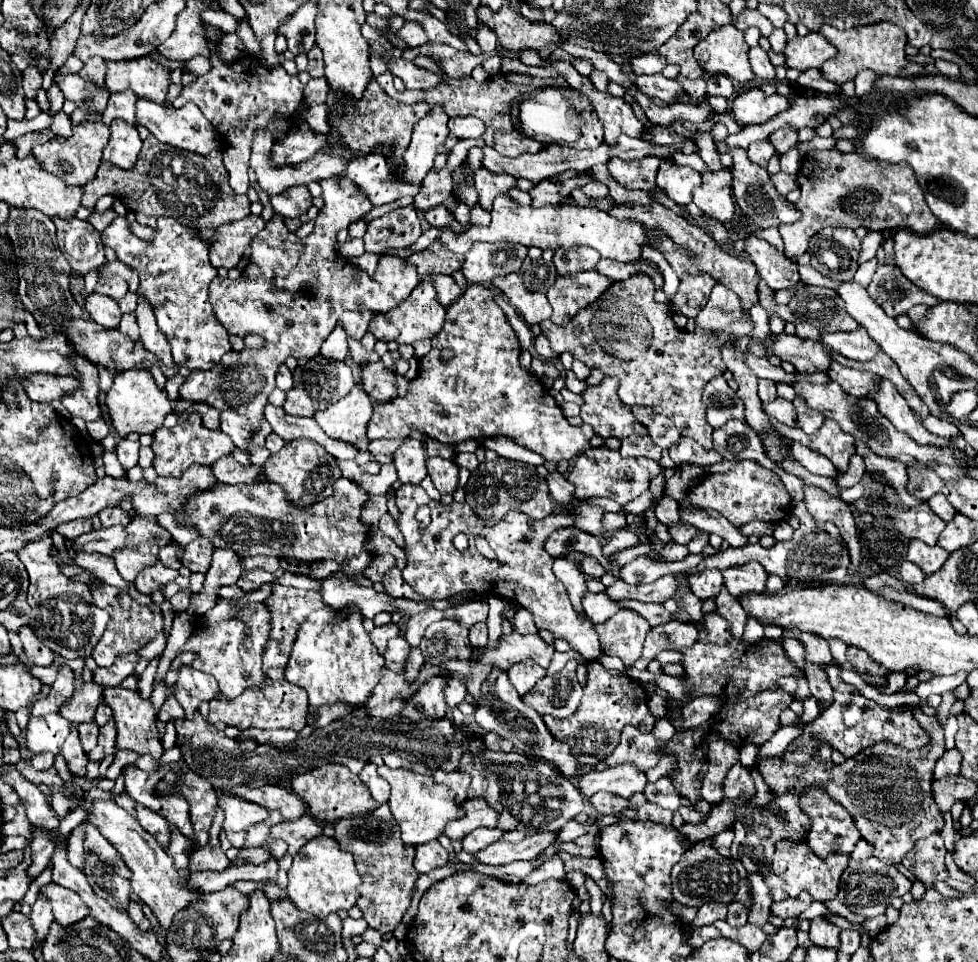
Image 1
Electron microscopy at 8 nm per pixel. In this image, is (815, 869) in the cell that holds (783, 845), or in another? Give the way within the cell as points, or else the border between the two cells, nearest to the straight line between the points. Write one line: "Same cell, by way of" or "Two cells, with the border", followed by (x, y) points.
Same cell, by way of (806, 872)

